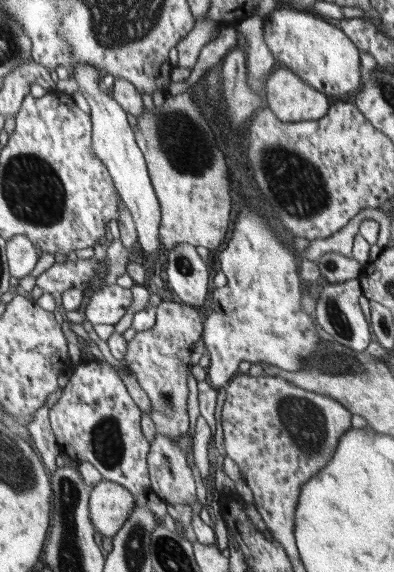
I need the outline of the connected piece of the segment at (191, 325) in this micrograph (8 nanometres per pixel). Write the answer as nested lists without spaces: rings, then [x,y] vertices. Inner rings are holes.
[[[161,301],[156,309],[156,322],[153,328],[136,332],[136,336],[127,342],[127,352],[125,356],[126,365],[131,373],[136,377],[142,391],[151,400],[151,410],[146,413],[154,421],[158,435],[164,435],[169,439],[180,441],[190,428],[190,418],[186,400],[188,400],[188,380],[186,377],[191,373],[192,362],[190,362],[190,351],[192,345],[201,339],[204,324],[196,308],[186,303],[174,301]]]

